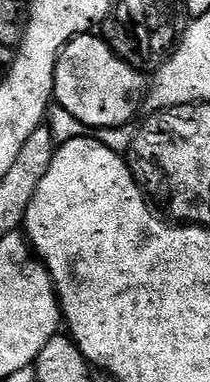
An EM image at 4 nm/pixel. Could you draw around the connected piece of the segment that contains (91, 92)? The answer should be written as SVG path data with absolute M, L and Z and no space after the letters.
M93 32L84 33L81 37L74 37L62 48L58 56L56 71L54 72L53 100L70 117L75 117L82 125L87 125L87 130L118 129L126 125L138 112L143 112L144 102L148 96L148 81L135 66L129 65L114 53L109 40L94 37Z

